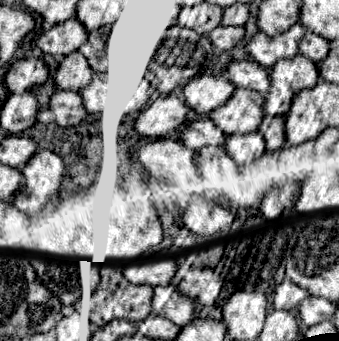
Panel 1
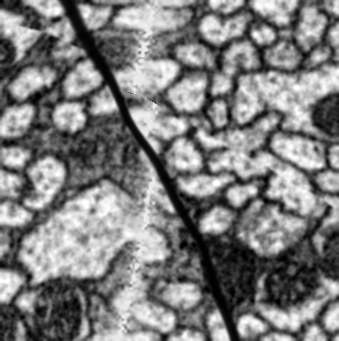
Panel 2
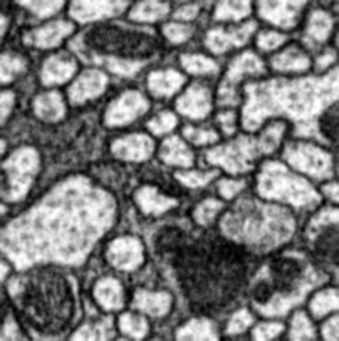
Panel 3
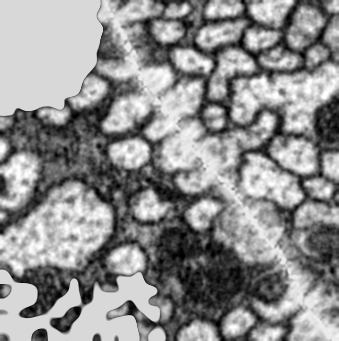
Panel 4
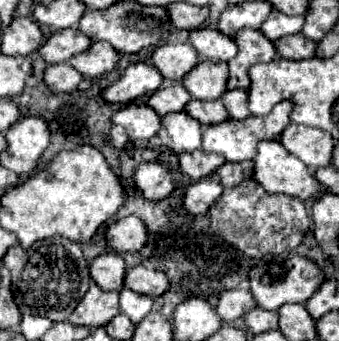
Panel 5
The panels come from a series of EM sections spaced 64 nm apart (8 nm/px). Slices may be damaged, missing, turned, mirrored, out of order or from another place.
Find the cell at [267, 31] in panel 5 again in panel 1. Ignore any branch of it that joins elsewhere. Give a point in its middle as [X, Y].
[317, 49]

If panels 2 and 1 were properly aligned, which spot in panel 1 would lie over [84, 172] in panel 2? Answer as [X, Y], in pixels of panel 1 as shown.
[74, 170]

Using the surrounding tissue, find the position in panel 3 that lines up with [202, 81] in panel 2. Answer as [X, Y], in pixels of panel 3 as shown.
[214, 92]

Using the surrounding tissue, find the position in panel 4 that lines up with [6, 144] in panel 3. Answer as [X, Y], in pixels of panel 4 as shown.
[15, 149]

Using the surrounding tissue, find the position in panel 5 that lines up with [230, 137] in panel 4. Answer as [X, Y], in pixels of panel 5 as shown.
[256, 127]

